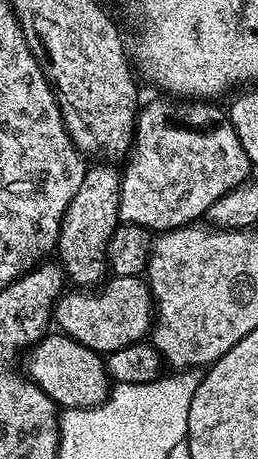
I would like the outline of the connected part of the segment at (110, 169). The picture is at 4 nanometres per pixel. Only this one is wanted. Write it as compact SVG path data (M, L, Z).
M96 162L85 167L82 186L78 194L68 203L64 220L60 223L58 237L58 262L63 266L65 277L78 288L92 288L99 285L108 272L108 241L114 235L120 218L119 167L112 162Z

